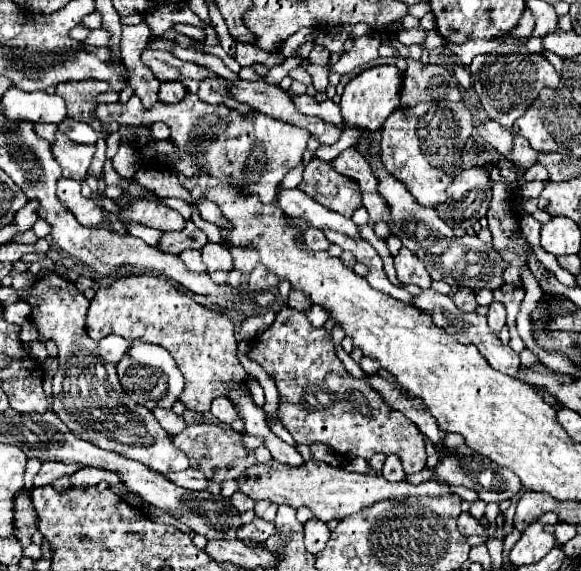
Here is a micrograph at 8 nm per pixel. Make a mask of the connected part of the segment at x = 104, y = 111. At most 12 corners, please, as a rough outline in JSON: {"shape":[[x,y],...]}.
{"shape":[[196,95],[94,113],[116,133],[162,121],[180,175],[208,173],[274,203],[306,129]]}

